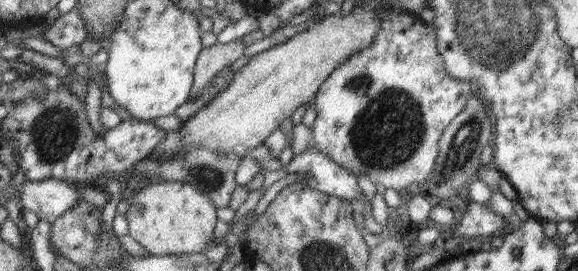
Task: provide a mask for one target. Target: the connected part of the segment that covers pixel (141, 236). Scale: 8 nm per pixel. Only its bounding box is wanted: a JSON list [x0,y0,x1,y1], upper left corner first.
[125,182,218,255]

